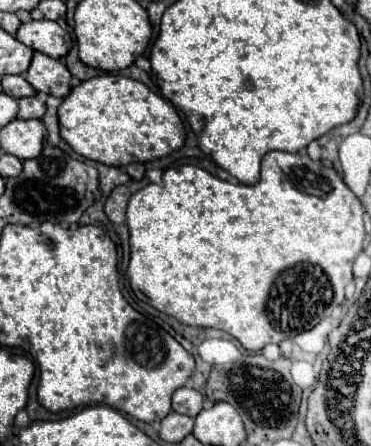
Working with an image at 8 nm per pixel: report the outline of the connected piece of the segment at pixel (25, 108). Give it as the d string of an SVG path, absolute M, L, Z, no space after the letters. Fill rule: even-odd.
M23 97L19 99L19 119L41 119L45 113L45 103L41 103L37 97Z

